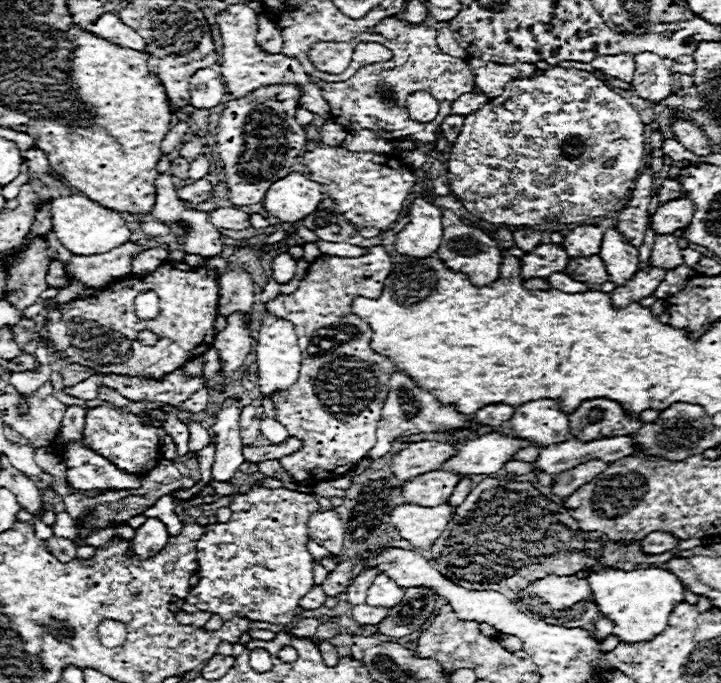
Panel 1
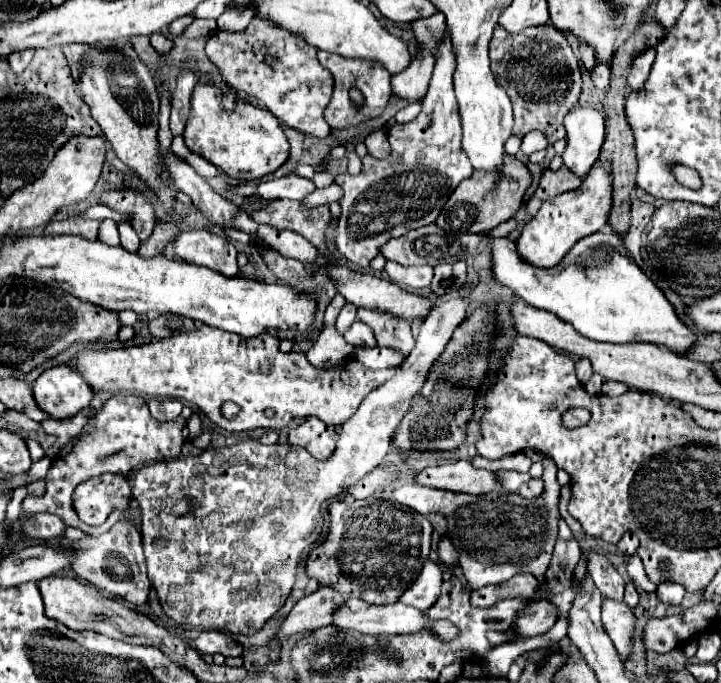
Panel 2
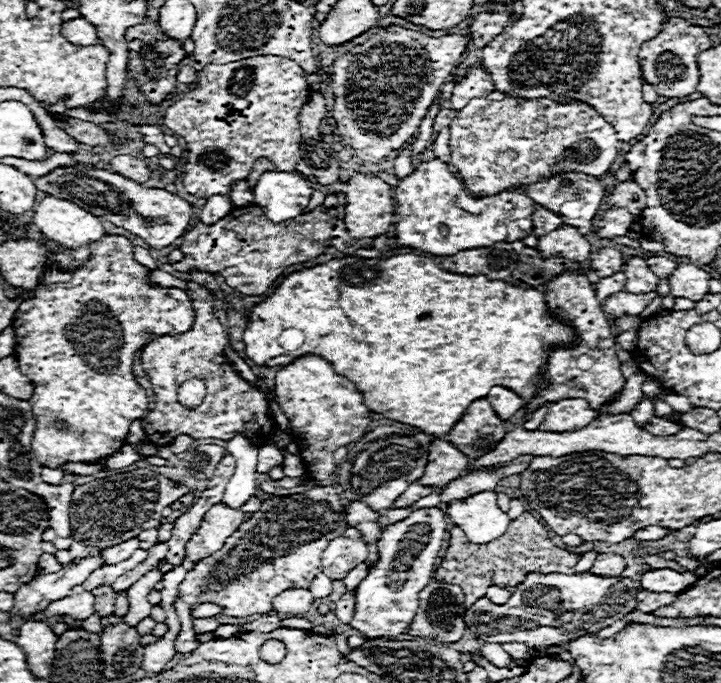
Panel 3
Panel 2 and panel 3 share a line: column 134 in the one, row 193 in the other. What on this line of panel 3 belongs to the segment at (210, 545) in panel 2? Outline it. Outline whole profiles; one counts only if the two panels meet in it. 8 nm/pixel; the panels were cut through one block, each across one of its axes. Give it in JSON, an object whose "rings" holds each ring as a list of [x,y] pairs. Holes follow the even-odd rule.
{"rings":[[[476,98],[466,108],[462,108],[450,124],[450,164],[458,170],[458,176],[464,182],[466,190],[476,198],[492,198],[504,190],[520,188],[552,174],[582,172],[602,178],[614,164],[618,152],[620,140],[616,138],[616,130],[612,128],[612,124],[608,124],[604,116],[600,116],[590,104],[578,100],[558,102],[548,98],[504,98],[498,102],[488,98]]]}

